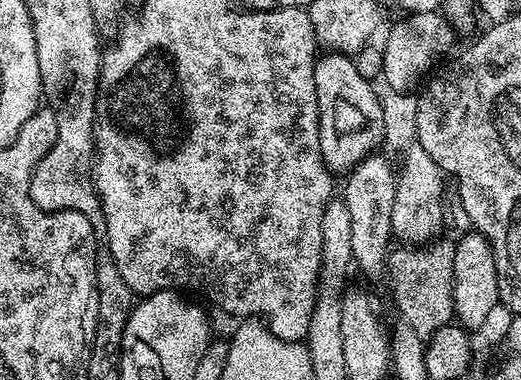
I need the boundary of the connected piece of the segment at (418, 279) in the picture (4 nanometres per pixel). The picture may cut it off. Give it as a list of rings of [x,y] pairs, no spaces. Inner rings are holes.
[[[434,239],[425,247],[394,247],[388,258],[388,281],[394,292],[401,324],[428,339],[440,327],[451,324],[454,316],[454,241]]]

